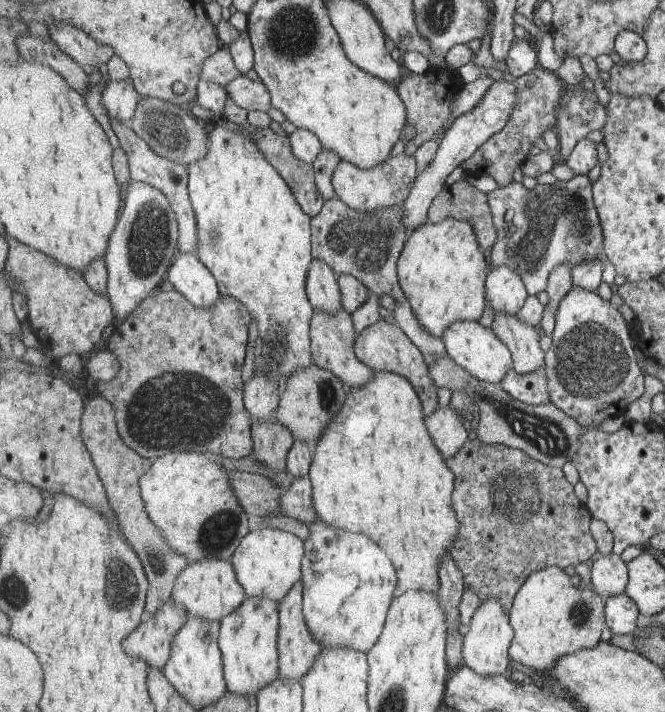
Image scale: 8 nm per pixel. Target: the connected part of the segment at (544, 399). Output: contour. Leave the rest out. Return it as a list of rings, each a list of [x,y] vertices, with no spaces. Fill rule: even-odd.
[[[546,364],[542,369],[532,373],[518,373],[514,368],[511,368],[500,384],[513,398],[524,403],[530,405],[553,403]]]

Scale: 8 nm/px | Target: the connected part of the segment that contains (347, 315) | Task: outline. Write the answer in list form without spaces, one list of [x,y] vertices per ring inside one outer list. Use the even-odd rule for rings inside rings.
[[[315,309],[312,318],[311,336],[314,363],[336,374],[345,382],[348,389],[363,387],[375,376],[375,371],[357,356],[357,332],[352,314],[347,310],[341,309],[332,313],[325,309]]]

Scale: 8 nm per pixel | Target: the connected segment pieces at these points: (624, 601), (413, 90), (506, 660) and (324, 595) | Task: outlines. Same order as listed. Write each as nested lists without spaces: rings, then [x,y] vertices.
[[[626,592],[606,599],[606,624],[613,634],[635,634],[643,622],[637,602]]]
[[[429,67],[424,73],[416,74],[406,71],[401,82],[397,84],[401,98],[405,101],[408,112],[406,126],[413,126],[415,129],[414,137],[410,139],[401,139],[407,146],[407,154],[414,157],[419,147],[431,139],[435,139],[441,126],[451,126],[454,106],[459,92],[463,90],[463,80],[457,76],[459,72],[445,67]]]
[[[493,597],[482,601],[477,612],[473,615],[470,628],[466,631],[464,637],[462,653],[465,663],[482,675],[505,674],[505,670],[513,660],[510,656],[510,648],[515,638],[515,632],[510,621],[510,613],[504,609],[502,602],[498,598]]]
[[[324,525],[314,528],[304,546],[304,615],[313,636],[325,647],[351,647],[368,653],[384,631],[397,588],[397,572],[391,558],[365,534],[337,531]]]

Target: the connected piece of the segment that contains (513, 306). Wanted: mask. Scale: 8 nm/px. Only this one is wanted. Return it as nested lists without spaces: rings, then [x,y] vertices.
[[[509,265],[492,269],[486,287],[486,296],[495,314],[518,315],[529,295],[523,277]]]

